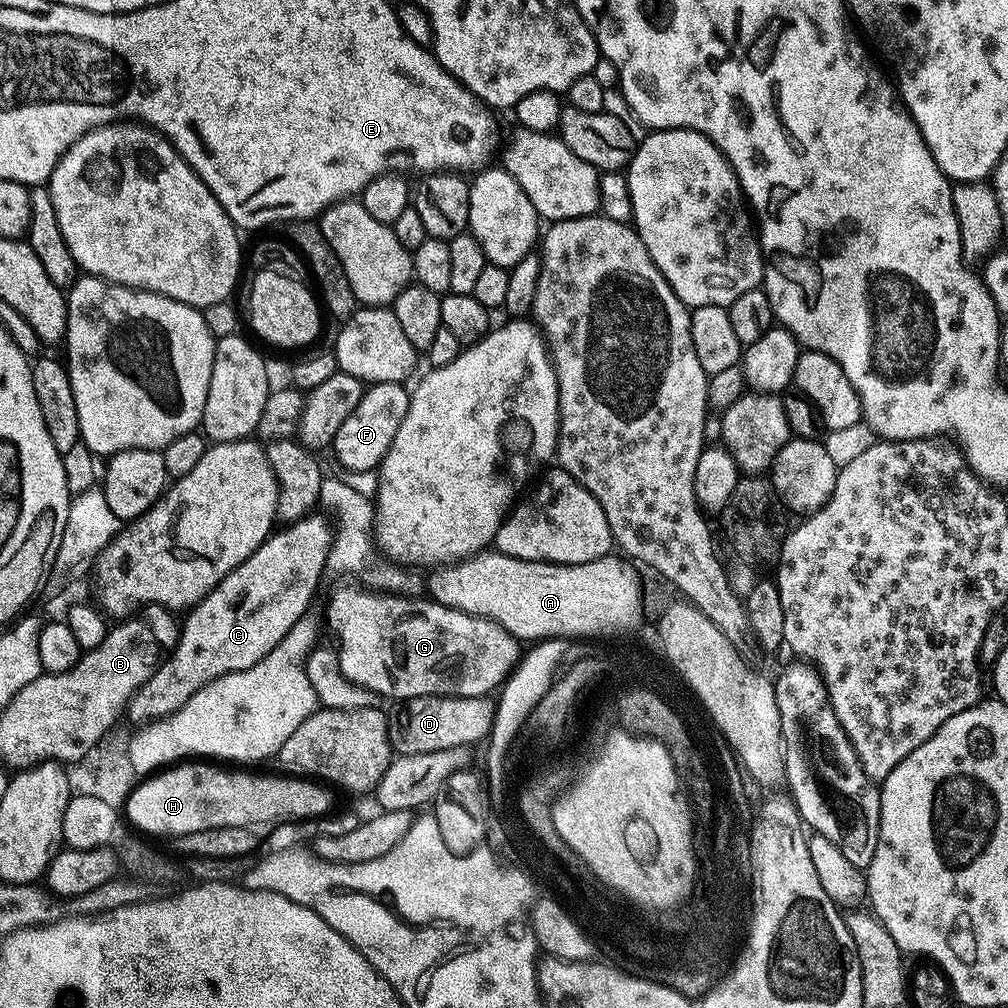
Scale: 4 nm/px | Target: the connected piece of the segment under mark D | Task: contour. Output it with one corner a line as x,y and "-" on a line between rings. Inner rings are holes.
419,696
388,716
388,741
396,756
430,754
443,748
463,749
464,744
487,741
497,705
488,696

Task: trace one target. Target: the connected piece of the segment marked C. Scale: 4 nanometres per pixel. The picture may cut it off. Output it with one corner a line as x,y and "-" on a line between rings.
305,514
284,529
273,531
218,586
187,613
180,641
168,661
161,663
130,701
131,711
148,718
171,716
202,686
227,672
241,672
266,658
270,650
309,611
312,595
326,575
334,528
324,516

